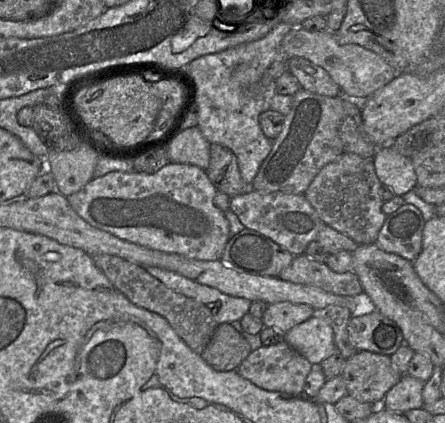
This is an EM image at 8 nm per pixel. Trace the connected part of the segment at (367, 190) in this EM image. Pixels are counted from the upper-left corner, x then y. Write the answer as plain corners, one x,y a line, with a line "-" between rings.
344,152
319,171
303,195
324,224
343,233
359,245
372,244
376,242
387,216
382,212
384,202
380,195
381,186
373,159

